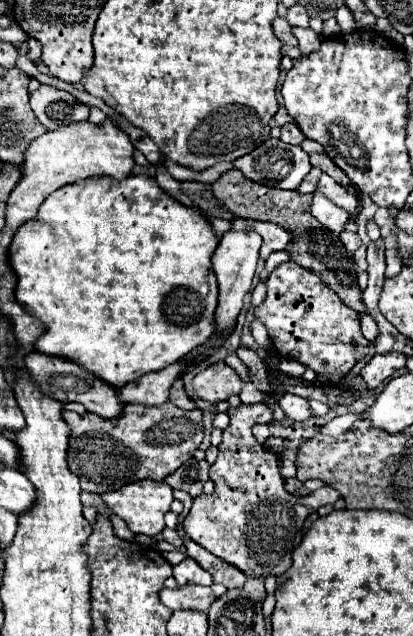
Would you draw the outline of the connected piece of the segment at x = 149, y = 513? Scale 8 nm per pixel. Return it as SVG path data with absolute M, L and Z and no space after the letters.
M141 480L141 482L131 482L119 490L113 492L105 492L101 494L103 502L113 510L113 514L121 516L129 530L133 534L147 534L147 536L155 536L165 528L165 512L169 510L171 502L173 502L173 490L169 484L165 482L155 482L155 480Z

